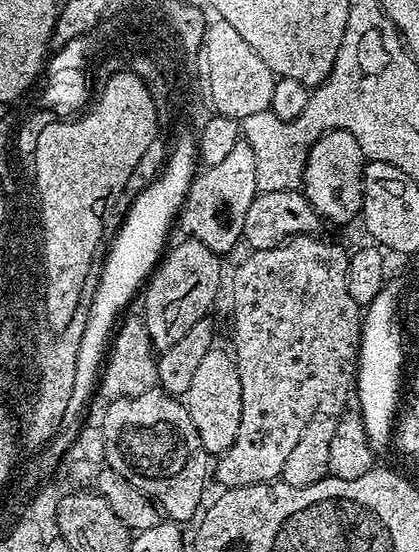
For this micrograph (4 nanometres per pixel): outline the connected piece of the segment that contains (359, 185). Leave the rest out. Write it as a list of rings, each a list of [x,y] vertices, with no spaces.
[[[329,131],[309,151],[309,160],[305,163],[305,178],[303,180],[303,194],[322,220],[330,219],[333,223],[349,223],[356,220],[361,214],[363,201],[363,177],[367,160],[357,147],[355,137],[346,131]]]

